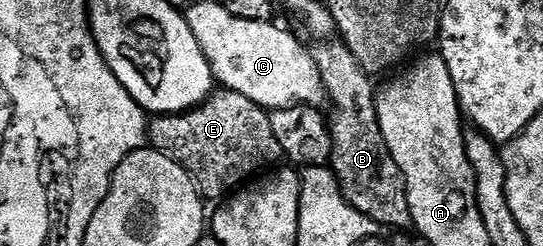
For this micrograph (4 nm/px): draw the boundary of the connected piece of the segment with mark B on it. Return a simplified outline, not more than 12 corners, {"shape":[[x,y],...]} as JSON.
{"shape":[[340,39],[311,55],[333,113],[331,171],[378,225],[409,216],[375,84]]}

